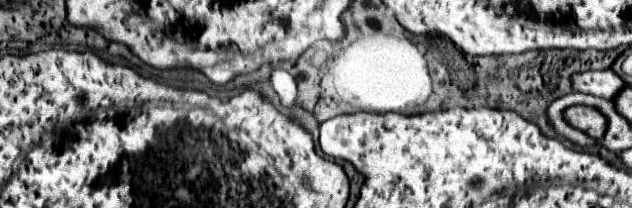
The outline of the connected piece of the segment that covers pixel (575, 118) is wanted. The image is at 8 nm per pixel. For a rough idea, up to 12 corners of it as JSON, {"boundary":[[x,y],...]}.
{"boundary":[[585,105],[569,107],[571,127],[597,141],[607,129],[605,115]]}

